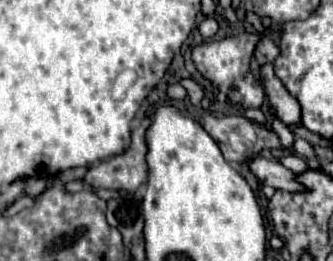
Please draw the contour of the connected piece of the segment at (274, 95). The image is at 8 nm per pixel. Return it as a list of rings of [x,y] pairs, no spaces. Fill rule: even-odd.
[[[272,64],[260,68],[260,80],[264,84],[270,106],[276,110],[276,116],[288,126],[302,126],[302,110],[294,96],[288,94],[284,84],[276,78]]]

